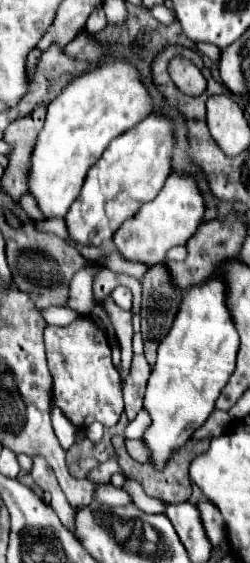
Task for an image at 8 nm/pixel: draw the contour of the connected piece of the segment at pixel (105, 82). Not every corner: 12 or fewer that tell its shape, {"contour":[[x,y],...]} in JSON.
{"contour":[[130,60],[74,78],[48,106],[30,194],[66,216],[92,164],[144,120]]}

